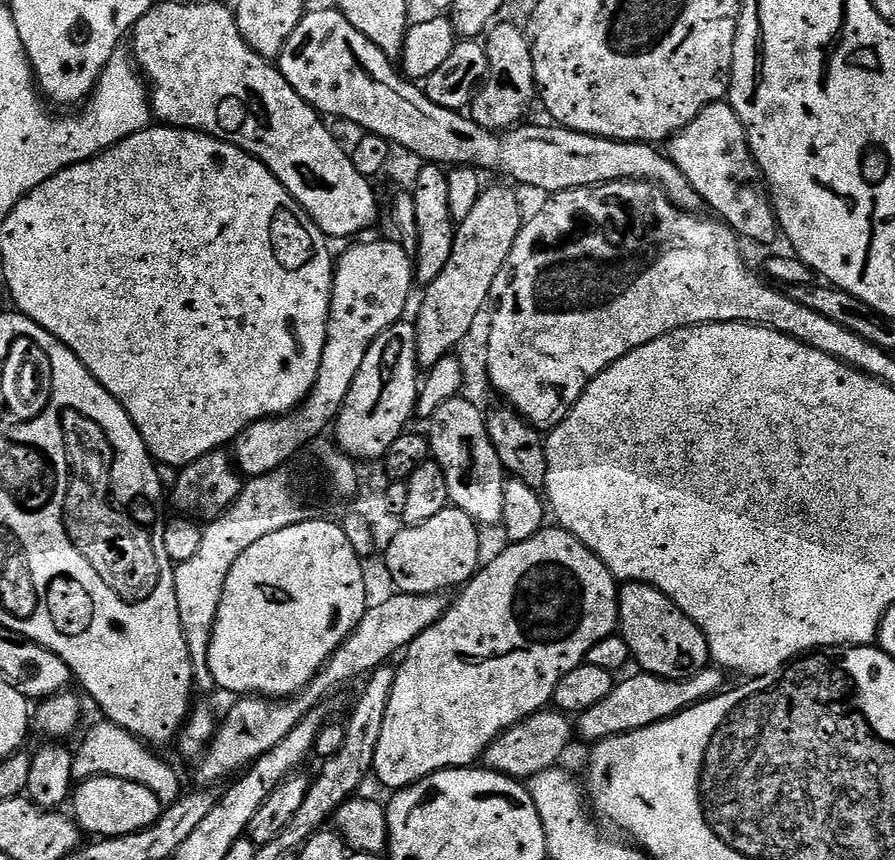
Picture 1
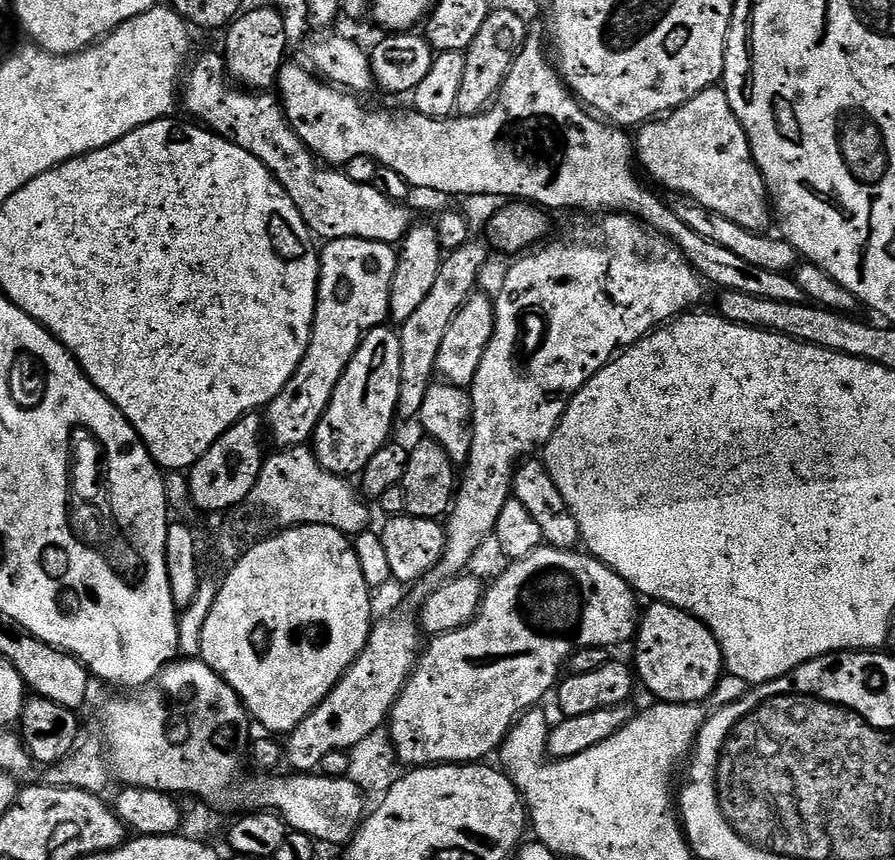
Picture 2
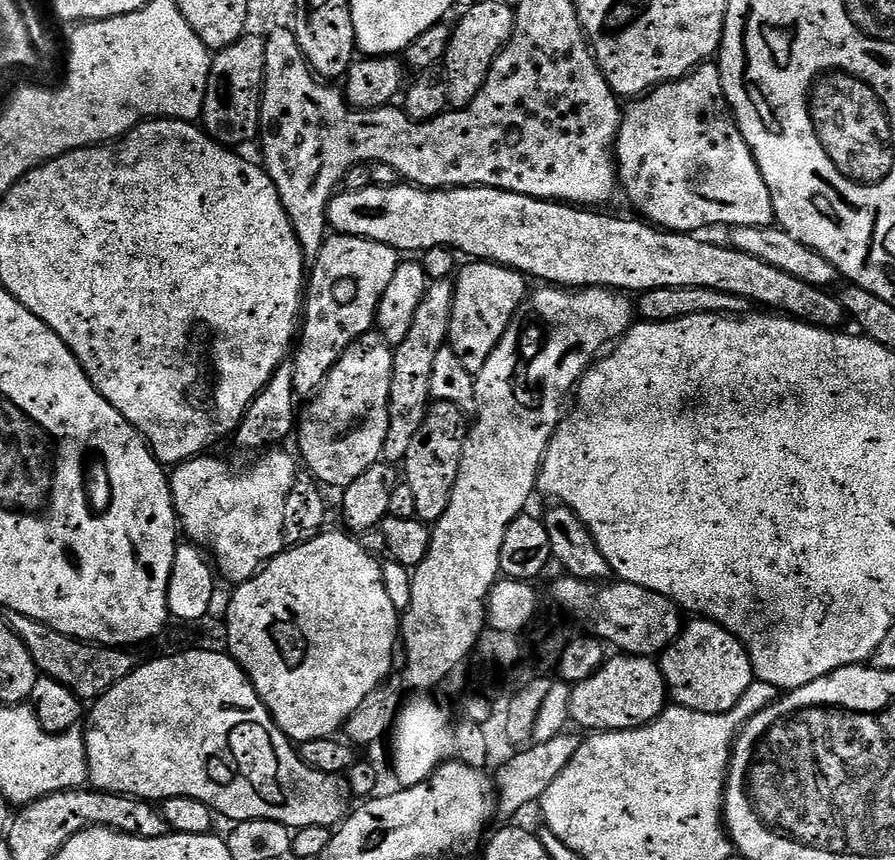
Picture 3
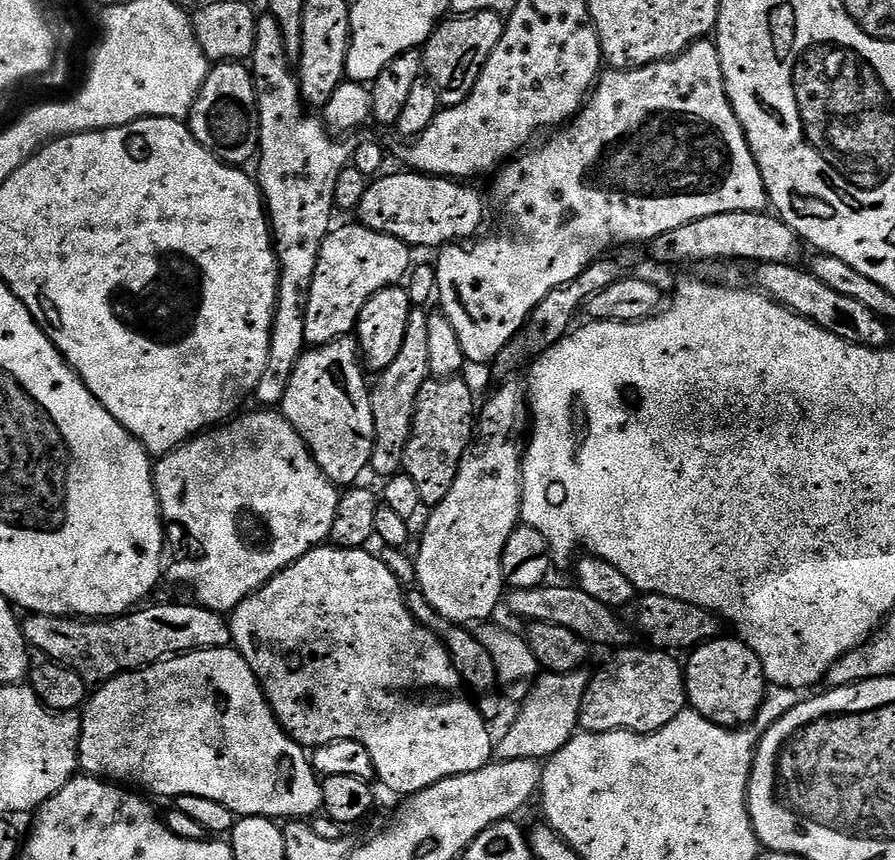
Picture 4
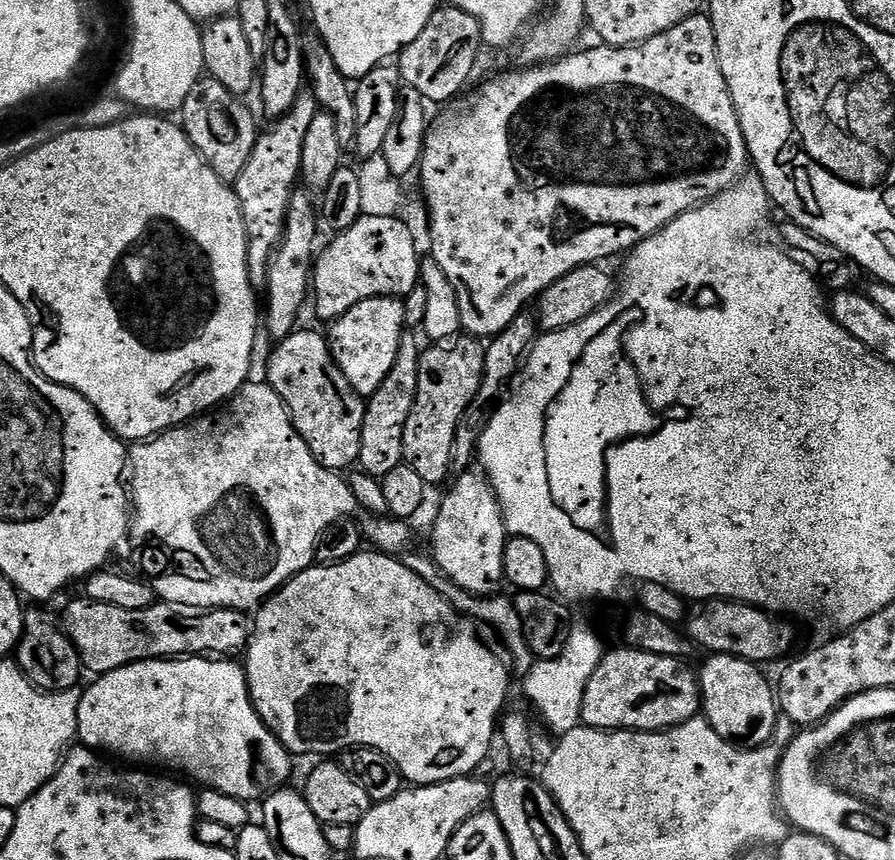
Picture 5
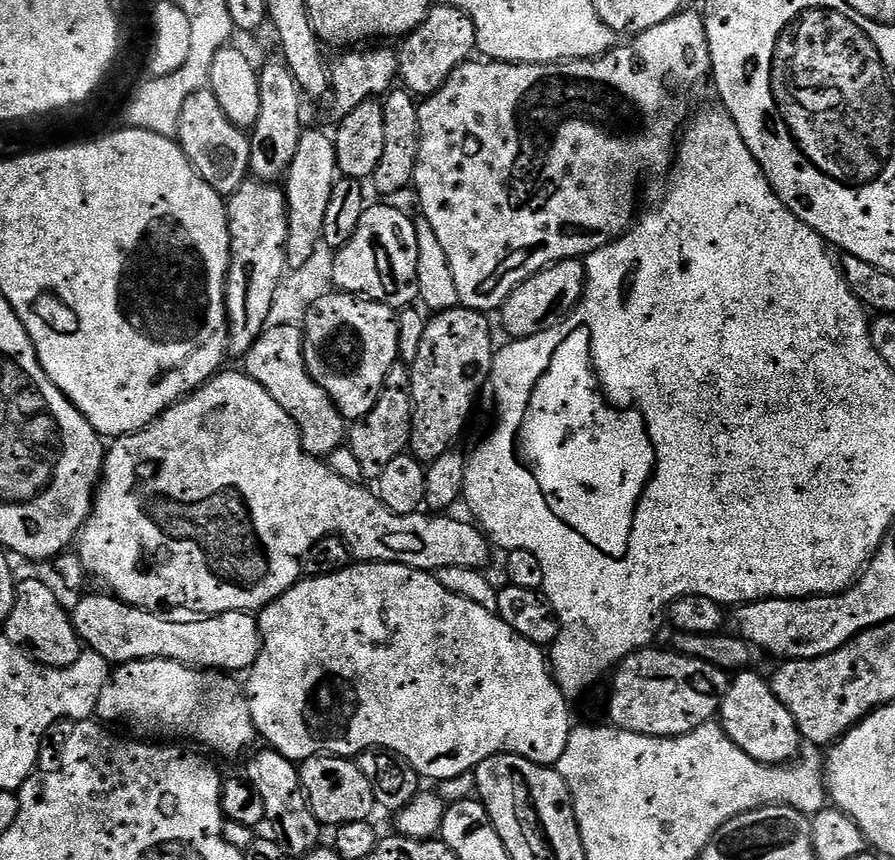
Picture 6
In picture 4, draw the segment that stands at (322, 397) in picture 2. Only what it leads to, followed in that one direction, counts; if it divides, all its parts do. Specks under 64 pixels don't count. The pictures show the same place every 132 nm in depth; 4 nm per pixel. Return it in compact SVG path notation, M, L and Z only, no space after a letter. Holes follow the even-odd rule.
M359 222L333 227L322 242L318 270L306 306L305 345L319 346L339 340L355 329L362 306L384 288L399 285L413 267L413 249L389 232L375 232Z

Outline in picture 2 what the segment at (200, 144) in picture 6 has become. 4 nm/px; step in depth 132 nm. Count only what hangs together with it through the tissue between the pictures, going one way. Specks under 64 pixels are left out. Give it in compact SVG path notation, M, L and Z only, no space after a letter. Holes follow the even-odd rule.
M273 8L245 11L228 25L223 36L222 55L229 77L245 90L271 89L290 49L282 14Z

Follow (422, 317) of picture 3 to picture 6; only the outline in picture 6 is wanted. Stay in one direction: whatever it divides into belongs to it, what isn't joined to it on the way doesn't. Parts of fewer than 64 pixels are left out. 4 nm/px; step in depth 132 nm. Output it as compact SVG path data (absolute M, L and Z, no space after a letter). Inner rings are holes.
M397 362L384 379L384 387L378 402L370 414L351 425L346 436L346 446L358 458L362 465L364 480L379 481L382 470L394 462L394 458L405 455L409 451L412 438L412 373L409 365Z

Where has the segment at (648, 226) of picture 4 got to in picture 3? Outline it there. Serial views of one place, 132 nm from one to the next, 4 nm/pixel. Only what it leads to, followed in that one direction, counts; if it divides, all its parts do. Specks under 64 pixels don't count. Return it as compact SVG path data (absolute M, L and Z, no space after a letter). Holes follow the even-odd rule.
M705 62L681 80L660 84L629 104L632 105L623 109L620 118L614 155L619 187L645 221L670 232L685 234L696 234L701 231L699 228L712 228L715 224L737 228L773 227L776 211L772 195L729 109L720 70L715 63ZM468 262L454 276L452 317L448 327L448 344L462 358L462 366L474 374L486 366L486 358L498 346L514 314L529 295L529 281L515 268L503 268L491 262Z

